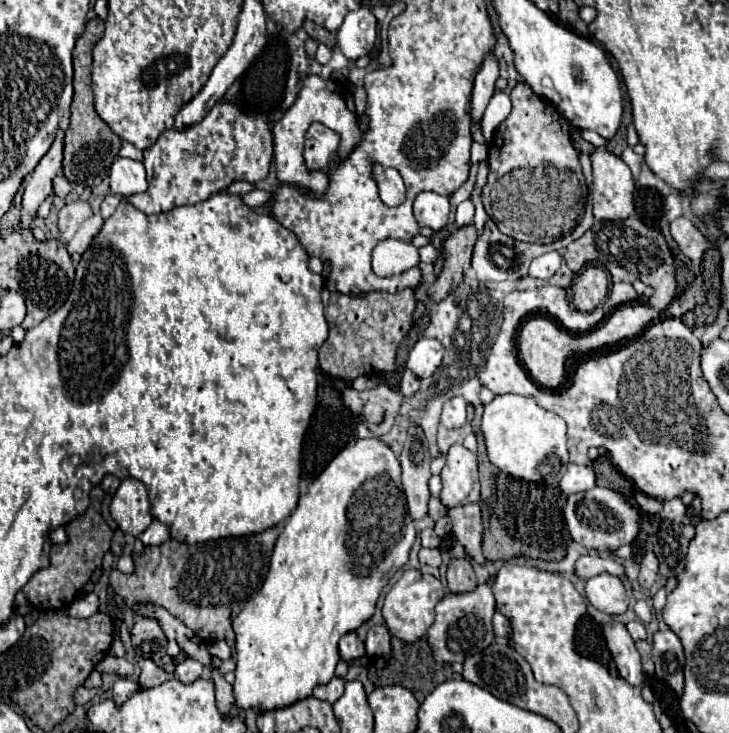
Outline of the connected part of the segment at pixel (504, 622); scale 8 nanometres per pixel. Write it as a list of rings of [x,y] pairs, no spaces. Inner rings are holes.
[[[496,611],[494,613],[494,631],[496,631],[496,635],[498,637],[504,637],[504,635],[508,635],[508,631],[510,631],[510,621],[500,613],[500,611]]]

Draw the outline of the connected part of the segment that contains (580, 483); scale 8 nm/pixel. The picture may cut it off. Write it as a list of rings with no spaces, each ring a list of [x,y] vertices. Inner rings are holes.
[[[570,463],[566,467],[566,473],[560,481],[560,489],[566,493],[566,495],[572,495],[572,493],[578,493],[578,491],[586,491],[590,487],[596,485],[596,475],[592,471],[592,467],[588,465],[574,465]]]

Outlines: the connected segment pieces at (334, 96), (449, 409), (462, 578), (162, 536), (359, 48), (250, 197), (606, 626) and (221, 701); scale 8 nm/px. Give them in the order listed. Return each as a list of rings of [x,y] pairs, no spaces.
[[[302,75],[300,77],[300,91],[296,95],[294,105],[272,127],[278,181],[280,183],[298,185],[302,191],[310,191],[310,193],[320,195],[328,187],[328,173],[326,171],[306,171],[304,159],[302,159],[304,133],[308,131],[308,127],[314,121],[324,123],[326,127],[330,127],[332,131],[336,131],[342,137],[342,143],[340,143],[338,153],[340,153],[340,157],[346,157],[358,145],[358,141],[360,141],[360,129],[358,129],[358,123],[356,123],[356,109],[354,109],[354,99],[352,99],[350,87],[338,85],[332,79],[326,81],[326,79],[318,77],[318,75]]]
[[[454,397],[442,409],[442,425],[446,429],[460,429],[464,423],[466,423],[466,401],[462,397]]]
[[[466,557],[452,561],[448,567],[448,589],[450,589],[450,593],[474,591],[474,587],[476,587],[476,575],[472,571],[472,561]]]
[[[152,521],[150,523],[150,527],[142,533],[142,535],[138,535],[140,539],[142,539],[142,543],[144,545],[160,545],[160,543],[164,543],[164,541],[168,541],[168,527],[164,525],[164,523],[160,523],[160,521]]]
[[[362,5],[356,11],[350,11],[342,23],[342,27],[336,33],[340,51],[350,59],[364,57],[372,51],[378,35],[378,23],[372,15],[370,7]]]
[[[255,189],[251,192],[242,194],[242,200],[246,205],[250,208],[262,207],[264,204],[270,202],[272,200],[272,194],[265,190]]]
[[[610,619],[606,623],[600,623],[606,647],[618,667],[620,677],[624,677],[630,685],[642,685],[644,673],[642,673],[642,663],[640,663],[640,653],[636,651],[636,645],[624,627],[624,623],[618,623],[616,619]]]
[[[212,669],[212,675],[214,675],[214,683],[216,683],[216,701],[218,701],[218,709],[228,715],[230,713],[230,707],[234,703],[234,693],[232,693],[232,685],[224,681],[222,673],[218,669]]]

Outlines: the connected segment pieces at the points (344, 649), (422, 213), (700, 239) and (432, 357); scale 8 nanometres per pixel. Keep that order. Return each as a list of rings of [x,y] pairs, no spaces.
[[[346,633],[340,643],[338,643],[338,651],[340,651],[340,657],[344,661],[354,661],[354,659],[360,659],[366,651],[364,651],[364,643],[358,639],[356,633]]]
[[[422,191],[414,199],[414,217],[420,223],[420,227],[432,227],[434,231],[440,231],[448,225],[448,215],[450,215],[450,203],[448,197],[444,195]]]
[[[678,217],[670,223],[670,233],[674,241],[678,243],[680,251],[690,257],[692,261],[700,261],[704,251],[708,249],[708,239],[702,235],[702,231],[688,219],[688,217]]]
[[[418,339],[418,343],[412,347],[410,357],[406,361],[406,367],[416,373],[420,379],[432,377],[434,371],[440,367],[444,355],[444,347],[436,339]]]

